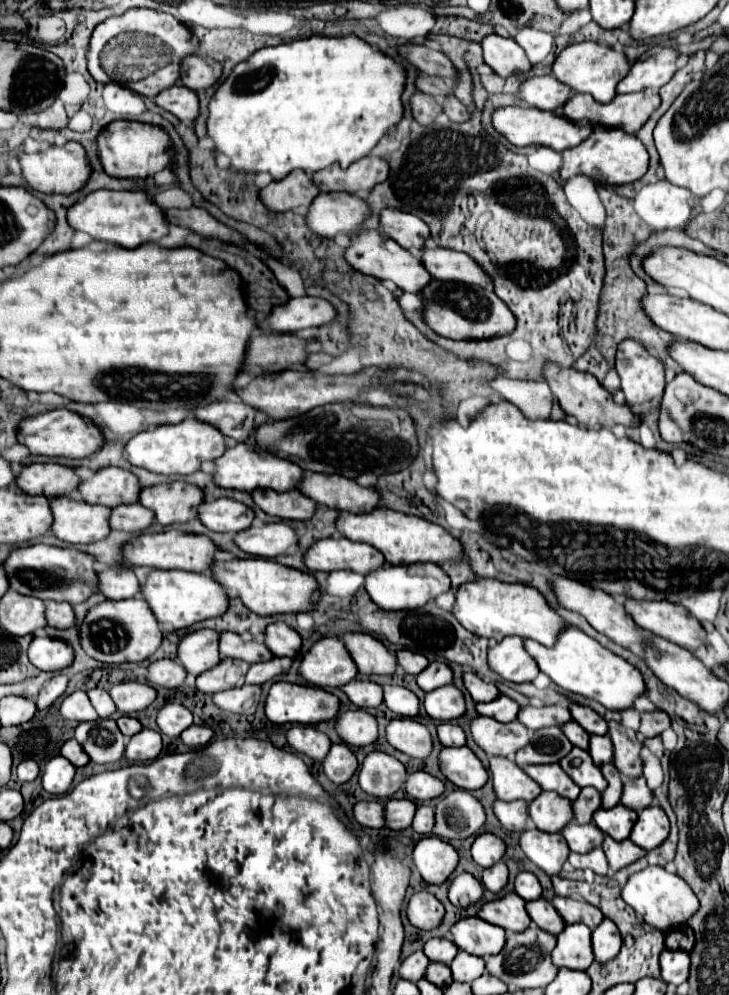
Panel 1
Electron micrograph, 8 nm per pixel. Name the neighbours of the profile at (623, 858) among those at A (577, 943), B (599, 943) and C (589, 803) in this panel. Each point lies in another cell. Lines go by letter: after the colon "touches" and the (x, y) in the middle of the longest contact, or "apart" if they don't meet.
A: apart
B: apart
C: apart

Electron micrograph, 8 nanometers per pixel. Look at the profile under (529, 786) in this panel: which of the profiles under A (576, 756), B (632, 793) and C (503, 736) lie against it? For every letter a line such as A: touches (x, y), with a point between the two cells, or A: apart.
A: apart
B: apart
C: touches (502, 756)

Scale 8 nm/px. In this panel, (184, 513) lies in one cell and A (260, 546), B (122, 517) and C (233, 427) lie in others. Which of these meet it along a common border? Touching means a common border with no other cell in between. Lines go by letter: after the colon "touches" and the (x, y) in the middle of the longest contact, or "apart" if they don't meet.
A: apart
B: touches (149, 509)
C: apart

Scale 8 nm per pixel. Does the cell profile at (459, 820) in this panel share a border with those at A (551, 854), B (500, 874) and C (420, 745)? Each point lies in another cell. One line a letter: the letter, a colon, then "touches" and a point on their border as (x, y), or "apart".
A: apart
B: apart
C: apart

